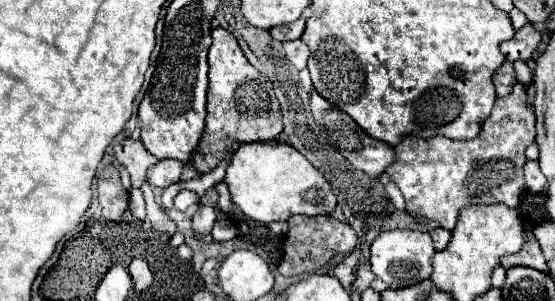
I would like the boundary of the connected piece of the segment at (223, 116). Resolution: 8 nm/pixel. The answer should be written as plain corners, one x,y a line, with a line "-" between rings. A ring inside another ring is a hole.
215,28
211,32
213,44
207,54
209,62
209,90
207,90
207,118
205,132
201,134
201,144
193,154
189,164
199,172
211,172
229,152
233,142
261,142
273,140
281,134
281,108
273,94
273,86
263,78
257,68
249,64
243,56
235,36
225,28

